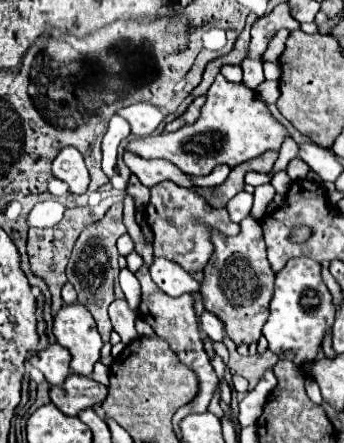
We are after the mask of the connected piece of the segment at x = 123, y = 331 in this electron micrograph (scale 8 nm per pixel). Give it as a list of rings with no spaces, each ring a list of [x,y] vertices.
[[[114,300],[110,304],[110,320],[112,320],[112,326],[120,334],[124,344],[130,344],[134,338],[138,338],[138,332],[134,328],[136,312],[130,310],[126,300]]]

